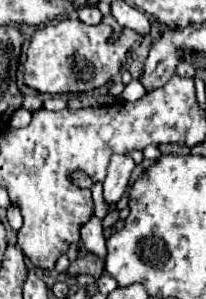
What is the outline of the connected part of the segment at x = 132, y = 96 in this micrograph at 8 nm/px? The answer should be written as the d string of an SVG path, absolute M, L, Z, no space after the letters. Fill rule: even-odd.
M139 80L132 81L125 86L125 89L118 97L121 101L135 102L146 94L146 91Z

